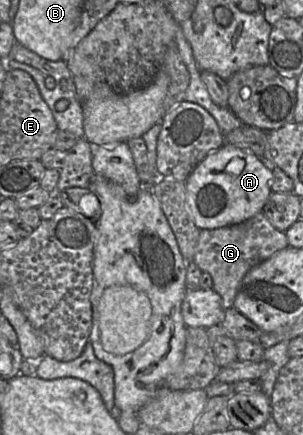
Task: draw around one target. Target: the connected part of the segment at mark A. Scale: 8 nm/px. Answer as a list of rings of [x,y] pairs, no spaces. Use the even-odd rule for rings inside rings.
[[[224,143],[209,153],[185,182],[186,202],[195,225],[200,229],[217,229],[242,223],[259,212],[272,194],[272,167],[252,151]]]

